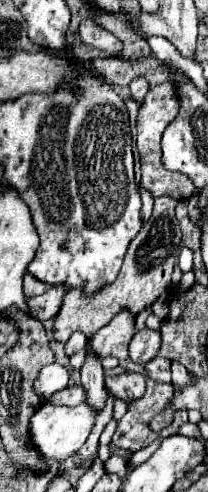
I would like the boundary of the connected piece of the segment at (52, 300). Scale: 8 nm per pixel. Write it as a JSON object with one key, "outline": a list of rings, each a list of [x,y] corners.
{"outline":[[[57,284],[57,288],[47,286],[47,290],[43,294],[33,296],[33,298],[27,300],[27,304],[31,308],[31,316],[37,318],[37,320],[53,318],[61,308],[63,296],[65,296],[65,288],[61,288],[59,284]]]}

